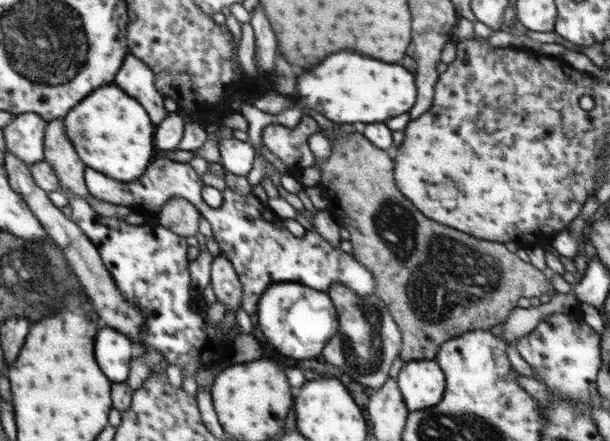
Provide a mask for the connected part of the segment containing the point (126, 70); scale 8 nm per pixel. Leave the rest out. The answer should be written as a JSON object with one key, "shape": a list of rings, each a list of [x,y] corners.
{"shape":[[[128,53],[125,63],[117,73],[116,82],[129,95],[138,101],[149,112],[149,118],[157,126],[170,114],[164,108],[164,97],[155,86],[154,72],[133,53]]]}

